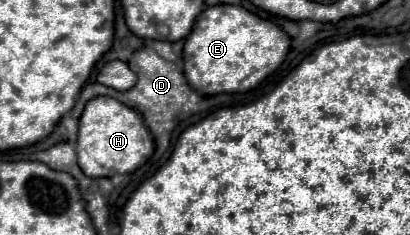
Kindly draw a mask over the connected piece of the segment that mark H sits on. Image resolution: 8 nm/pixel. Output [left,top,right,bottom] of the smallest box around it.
[76,97,152,177]

